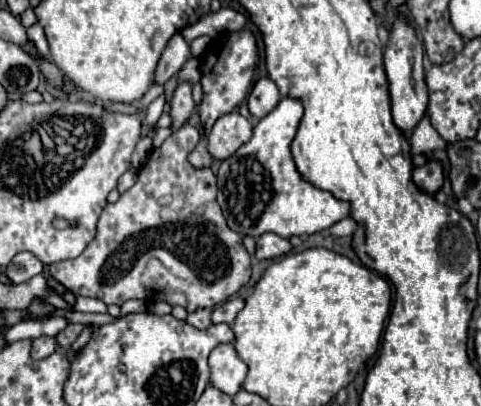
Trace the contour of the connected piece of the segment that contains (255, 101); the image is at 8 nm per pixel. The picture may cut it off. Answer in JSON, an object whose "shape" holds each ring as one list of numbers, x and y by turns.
{"shape":[[260,78,248,98,248,108,250,114,256,118,266,116,268,112,272,112,276,108,276,104,280,102,280,92,276,88,276,84,270,78]]}

